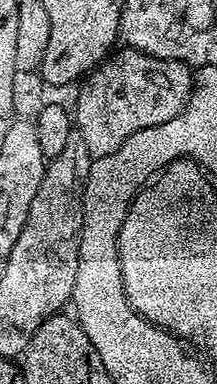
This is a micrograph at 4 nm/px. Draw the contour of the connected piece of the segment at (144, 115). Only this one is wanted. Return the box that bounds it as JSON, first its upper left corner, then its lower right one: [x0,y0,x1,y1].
[72,46,194,158]

